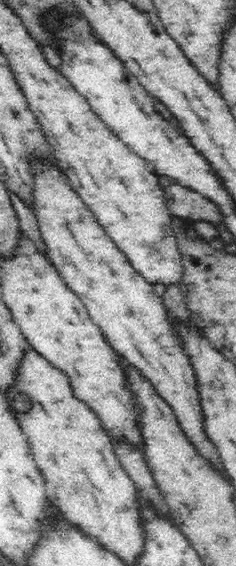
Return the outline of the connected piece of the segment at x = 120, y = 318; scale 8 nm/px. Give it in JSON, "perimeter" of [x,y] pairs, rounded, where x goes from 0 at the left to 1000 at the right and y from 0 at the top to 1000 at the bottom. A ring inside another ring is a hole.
{"perimeter":[[[136,261],[114,270],[119,304],[136,307],[144,332],[127,336],[123,364],[136,366],[161,406],[199,454],[250,475],[250,482],[284,496],[288,505],[339,525],[356,542],[373,546],[386,564],[424,574],[453,602],[483,611],[492,622],[508,622],[551,643],[589,650],[610,664],[627,666],[661,684],[678,700],[691,700],[712,714],[729,716],[737,728],[758,737],[775,761],[792,765],[809,779],[873,807],[915,813],[915,799],[898,795],[898,783],[881,781],[864,767],[864,739],[847,735],[847,705],[831,689],[831,666],[814,657],[814,645],[763,620],[729,592],[716,590],[712,562],[699,558],[699,544],[682,525],[653,521],[648,500],[631,500],[555,466],[547,456],[496,436],[496,431],[449,413],[394,375],[364,364],[343,346],[305,332],[275,304],[246,293],[233,276],[178,270],[161,261]]]}

